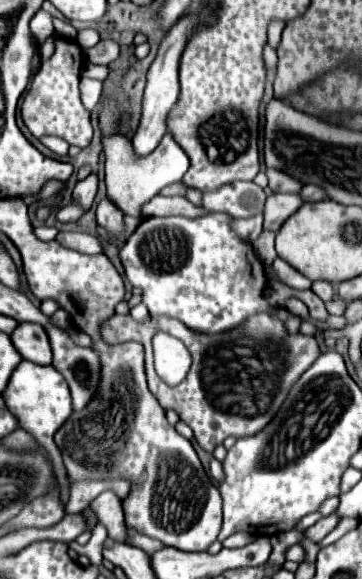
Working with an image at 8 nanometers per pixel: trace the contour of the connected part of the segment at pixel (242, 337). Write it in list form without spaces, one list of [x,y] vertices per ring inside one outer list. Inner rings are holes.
[[[114,314],[102,322],[100,338],[106,344],[120,344],[128,340],[144,344],[150,392],[158,398],[164,410],[172,408],[178,412],[180,420],[192,428],[196,442],[206,452],[214,452],[214,448],[228,436],[244,438],[262,430],[262,426],[266,426],[280,410],[290,386],[320,356],[320,346],[314,336],[290,334],[284,322],[272,314],[254,314],[254,318],[248,318],[242,326],[236,326],[226,334],[198,334],[174,318],[148,316],[138,322],[130,314]],[[156,332],[180,338],[192,354],[192,368],[178,386],[166,386],[154,370],[152,336]]]

